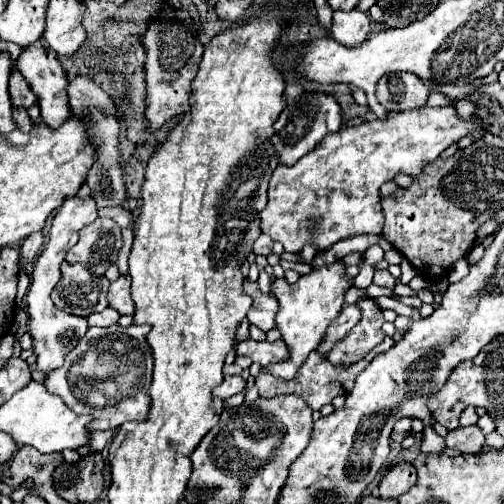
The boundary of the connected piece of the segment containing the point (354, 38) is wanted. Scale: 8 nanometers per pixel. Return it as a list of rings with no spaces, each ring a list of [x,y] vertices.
[[[358,9],[354,11],[336,11],[332,19],[332,37],[344,45],[360,45],[368,39],[370,17]]]

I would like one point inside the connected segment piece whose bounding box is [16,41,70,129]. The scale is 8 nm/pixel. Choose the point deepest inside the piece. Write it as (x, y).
(38, 64)

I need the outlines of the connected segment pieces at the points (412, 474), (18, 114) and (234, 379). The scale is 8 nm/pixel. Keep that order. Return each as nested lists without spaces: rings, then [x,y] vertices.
[[[400,461],[382,477],[380,481],[380,497],[382,499],[398,499],[416,483],[416,469],[412,463]]]
[[[14,109],[14,113],[12,113],[12,119],[16,119],[16,125],[18,125],[18,129],[22,129],[24,133],[28,133],[28,131],[32,129],[32,121],[30,121],[30,117],[28,117],[26,109]]]
[[[230,375],[230,377],[224,377],[224,381],[214,389],[214,395],[220,397],[220,399],[228,399],[230,395],[236,395],[244,389],[246,381],[240,377],[240,375]]]

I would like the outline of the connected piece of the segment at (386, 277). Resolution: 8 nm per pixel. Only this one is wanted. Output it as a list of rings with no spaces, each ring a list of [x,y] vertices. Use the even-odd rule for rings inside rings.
[[[374,271],[374,285],[380,285],[380,287],[388,287],[388,289],[394,289],[396,285],[396,279],[388,273],[388,271]]]

